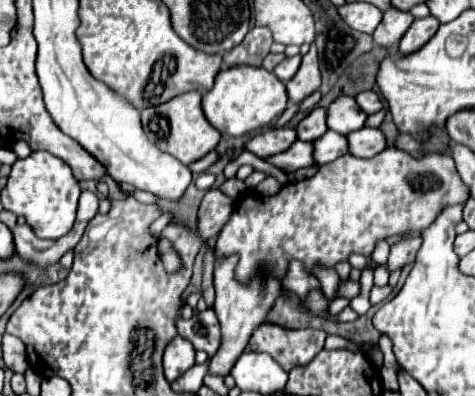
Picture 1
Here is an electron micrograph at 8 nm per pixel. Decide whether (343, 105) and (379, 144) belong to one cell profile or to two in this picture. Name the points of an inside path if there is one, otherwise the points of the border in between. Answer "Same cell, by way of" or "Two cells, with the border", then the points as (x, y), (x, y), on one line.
Two cells, with the border (346, 136), (351, 131), (357, 131), (357, 129), (362, 129), (365, 126)

